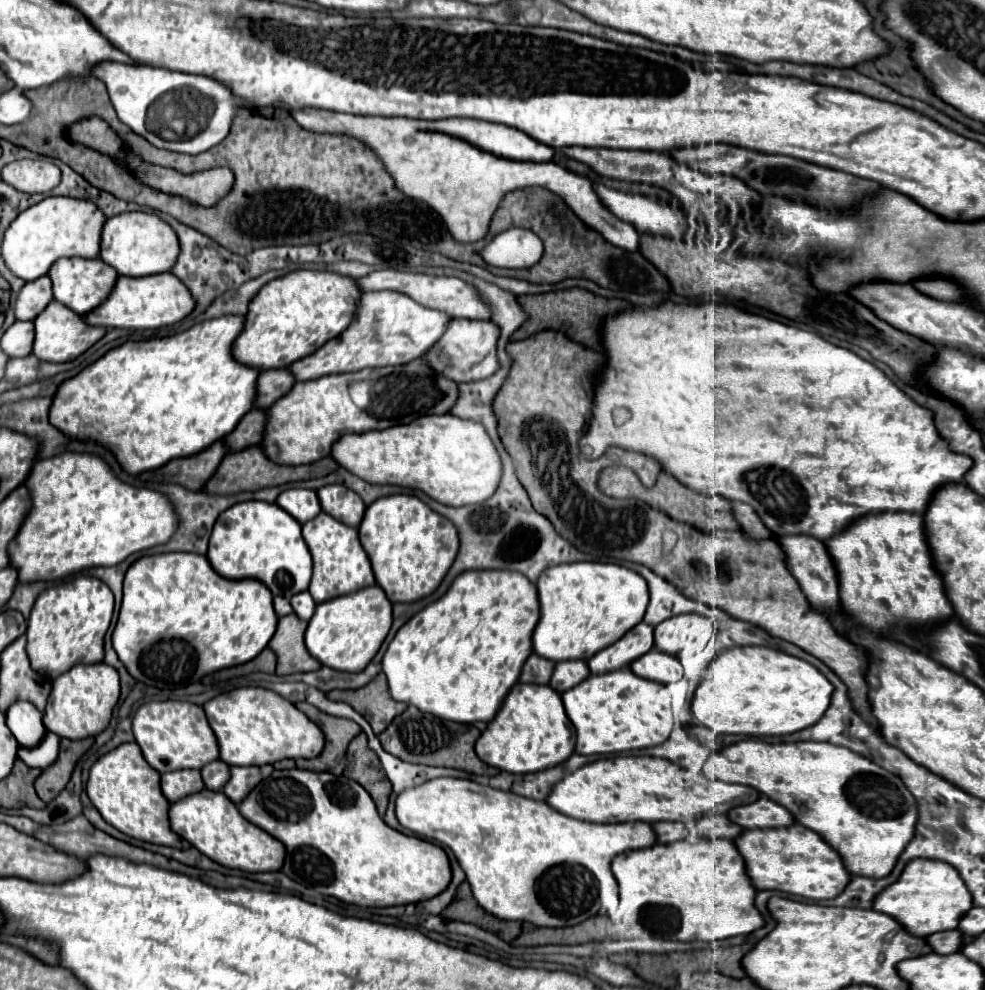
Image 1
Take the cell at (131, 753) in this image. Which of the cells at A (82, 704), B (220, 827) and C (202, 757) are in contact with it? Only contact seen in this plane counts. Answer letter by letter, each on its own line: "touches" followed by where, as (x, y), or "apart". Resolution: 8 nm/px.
A: apart
B: touches (169, 824)
C: touches (145, 759)

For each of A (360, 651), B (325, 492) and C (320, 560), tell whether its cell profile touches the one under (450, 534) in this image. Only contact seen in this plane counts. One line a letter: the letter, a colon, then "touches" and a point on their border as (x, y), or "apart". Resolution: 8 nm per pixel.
A: touches (384, 592)
B: touches (362, 517)
C: touches (366, 554)

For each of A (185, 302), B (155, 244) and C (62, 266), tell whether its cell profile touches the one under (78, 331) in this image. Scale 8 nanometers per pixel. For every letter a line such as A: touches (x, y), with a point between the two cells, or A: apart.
A: touches (93, 325)
B: apart
C: touches (67, 307)

